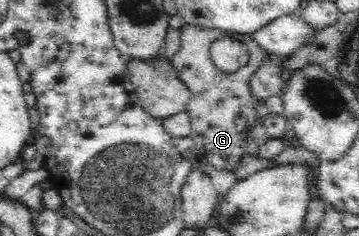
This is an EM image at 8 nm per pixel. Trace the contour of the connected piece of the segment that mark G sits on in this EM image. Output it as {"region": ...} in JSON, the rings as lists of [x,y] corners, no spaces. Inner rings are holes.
{"region":[[[186,25],[180,29],[182,44],[170,63],[174,75],[189,89],[190,102],[187,112],[191,120],[190,138],[195,144],[197,157],[206,159],[217,170],[234,171],[245,155],[256,156],[257,148],[249,148],[245,142],[245,132],[256,123],[254,101],[250,99],[250,78],[258,72],[269,58],[248,35],[224,32],[218,29]],[[233,38],[240,41],[248,51],[246,66],[234,72],[222,71],[214,64],[211,47],[218,39]]]}

